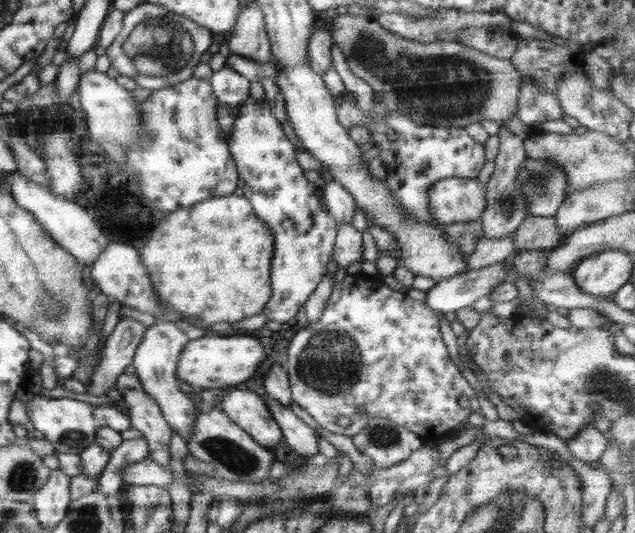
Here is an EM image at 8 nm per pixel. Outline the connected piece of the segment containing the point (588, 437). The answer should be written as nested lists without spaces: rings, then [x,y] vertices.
[[[589,425],[566,442],[576,460],[588,462],[599,460],[603,451],[607,449],[607,441],[607,435],[601,433],[593,425]]]

